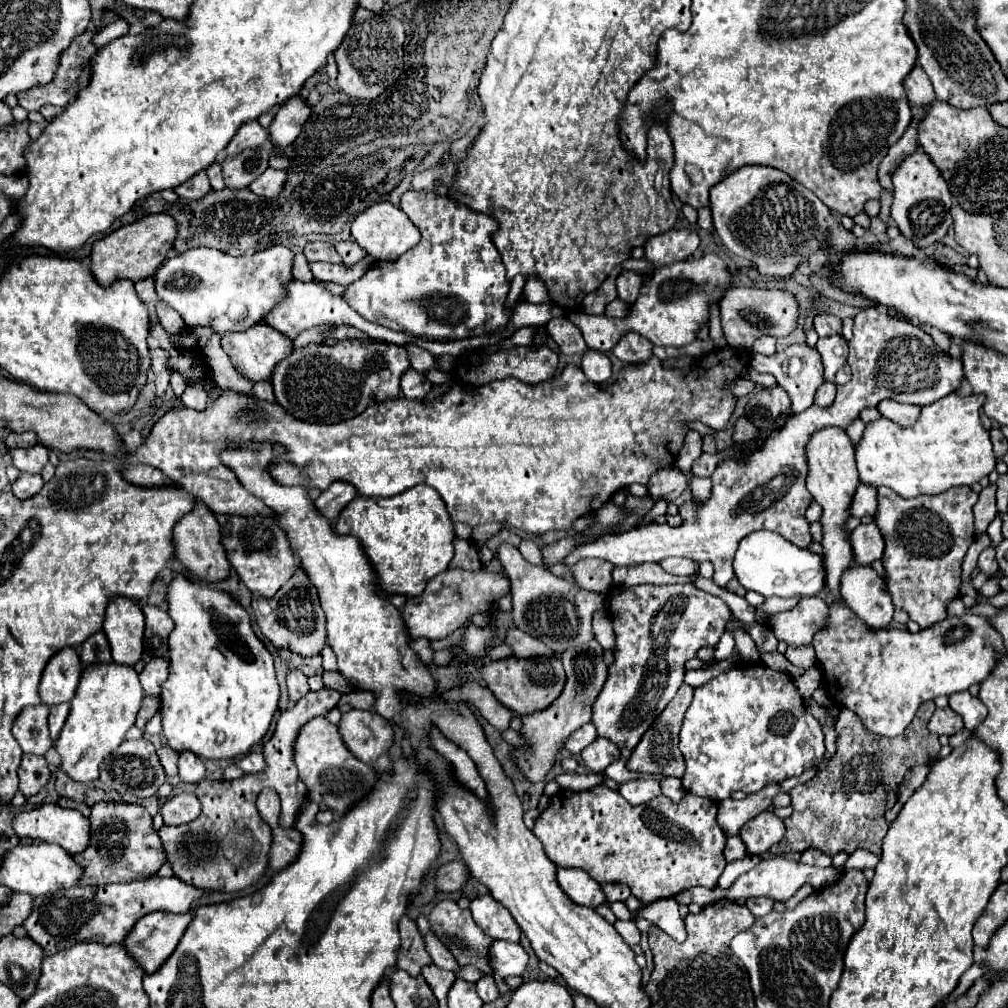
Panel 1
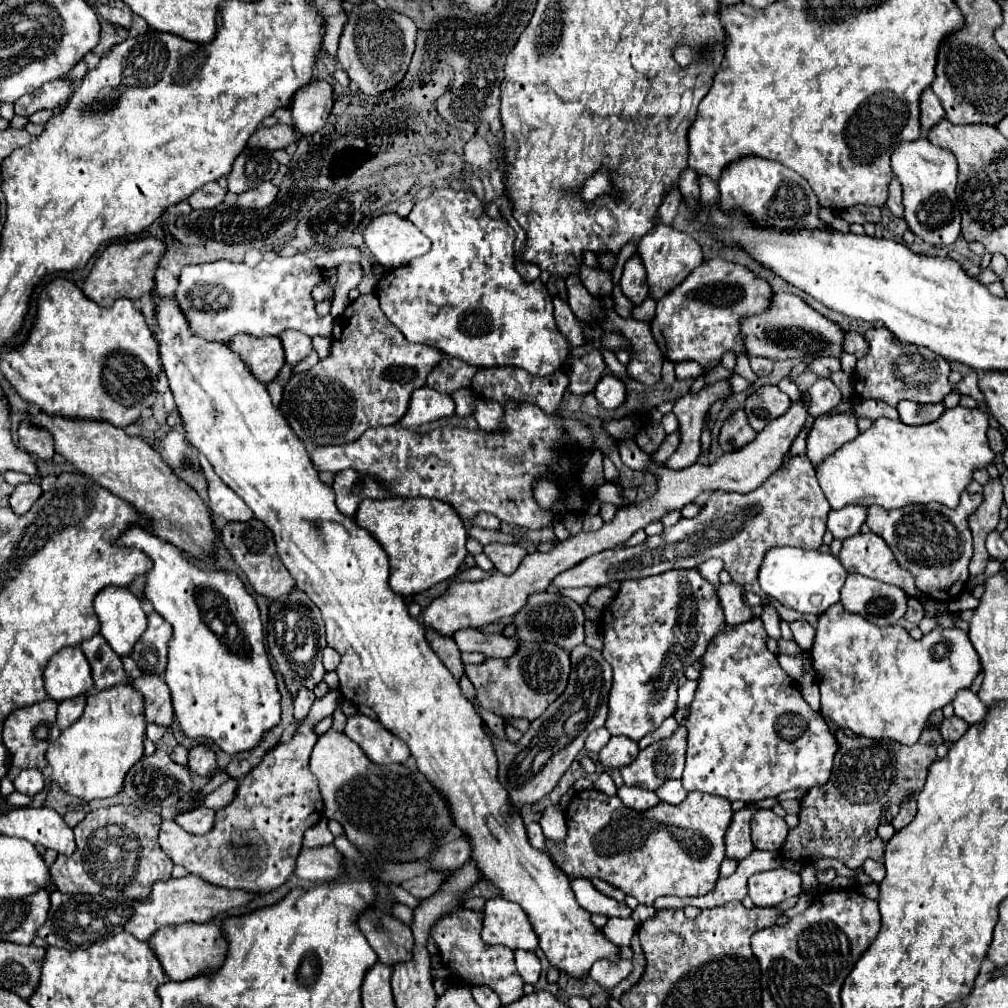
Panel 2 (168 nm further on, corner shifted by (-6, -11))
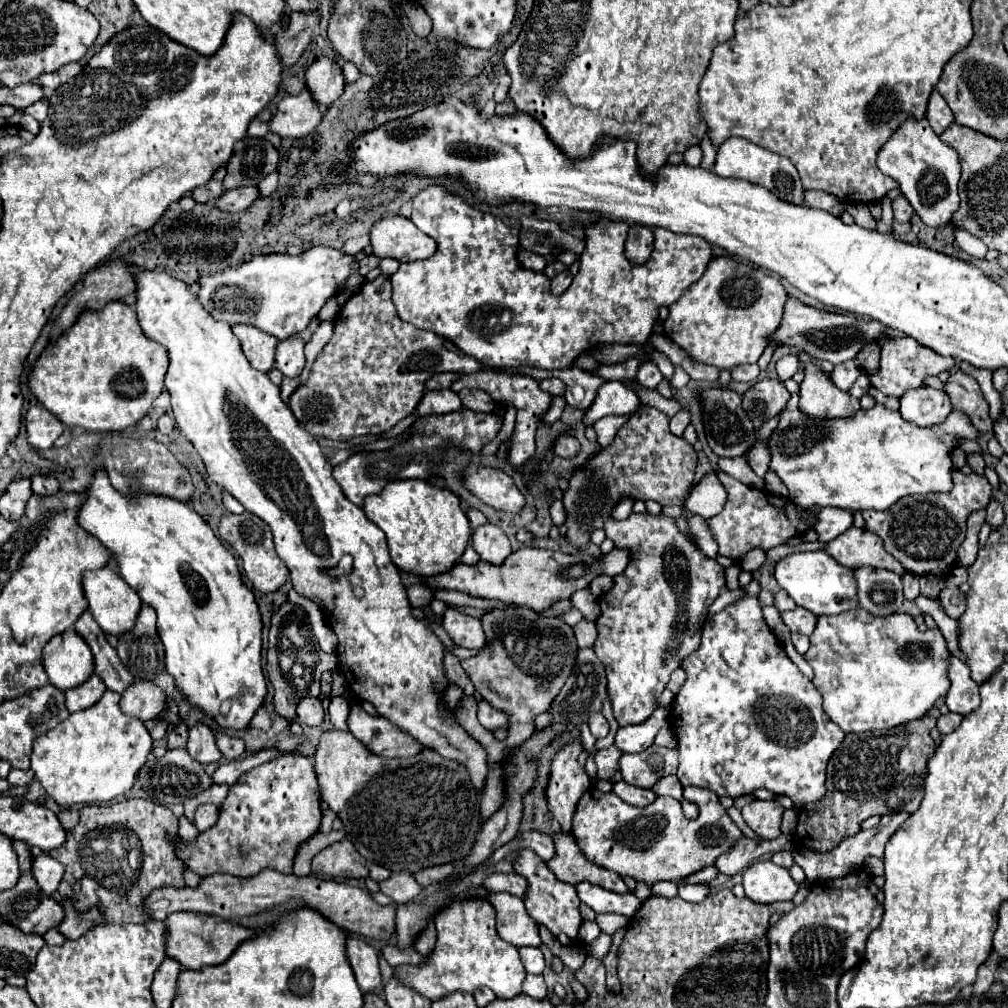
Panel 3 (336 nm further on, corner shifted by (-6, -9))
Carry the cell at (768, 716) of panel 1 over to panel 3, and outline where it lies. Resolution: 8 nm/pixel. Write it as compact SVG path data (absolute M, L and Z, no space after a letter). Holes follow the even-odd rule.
M758 582L744 588L746 598L730 604L722 612L708 618L702 630L702 644L696 654L682 664L686 670L686 684L676 694L676 704L670 710L672 730L678 738L680 768L678 780L682 786L700 786L718 796L738 798L766 788L774 794L788 796L796 808L824 796L826 764L832 752L842 744L844 732L822 710L822 698L814 684L790 662L782 644L768 628L762 608L758 604ZM736 724L748 724L750 734L744 740L734 736Z

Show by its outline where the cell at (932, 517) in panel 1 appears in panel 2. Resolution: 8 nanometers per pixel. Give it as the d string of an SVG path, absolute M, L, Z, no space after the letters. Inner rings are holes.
M962 492L956 508L944 508L942 504L916 504L904 506L898 510L868 508L866 524L874 534L884 538L884 542L894 552L896 562L910 570L916 586L922 594L944 592L948 598L954 598L962 592L968 580L968 562L972 558L972 534L968 526L968 516L980 506L982 494Z

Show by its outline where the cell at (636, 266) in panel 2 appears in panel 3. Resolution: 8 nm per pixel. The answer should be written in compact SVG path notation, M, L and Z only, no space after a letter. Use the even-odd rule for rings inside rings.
M632 226L628 230L628 240L626 240L626 258L630 264L644 264L648 262L652 254L652 230L646 226Z

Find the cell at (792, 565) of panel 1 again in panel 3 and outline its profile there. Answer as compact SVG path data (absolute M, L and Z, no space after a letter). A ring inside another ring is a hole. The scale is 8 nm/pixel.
M824 550L802 552L802 554L792 554L782 558L774 568L774 578L778 586L786 590L788 596L796 602L796 606L806 608L816 616L840 614L858 608L854 570L840 566L830 554L824 554Z

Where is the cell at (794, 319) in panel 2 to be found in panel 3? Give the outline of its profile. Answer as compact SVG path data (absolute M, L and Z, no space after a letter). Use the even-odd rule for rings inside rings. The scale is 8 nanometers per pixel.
M788 298L784 304L782 322L780 322L776 334L772 334L768 338L768 344L780 344L780 346L790 346L790 348L796 346L800 352L806 352L812 358L828 360L836 366L836 364L842 364L846 360L856 358L856 354L862 350L862 346L866 342L878 340L884 334L884 330L886 328L882 328L880 322L872 322L866 318L858 320L852 314L824 312L824 310L806 306L796 298Z

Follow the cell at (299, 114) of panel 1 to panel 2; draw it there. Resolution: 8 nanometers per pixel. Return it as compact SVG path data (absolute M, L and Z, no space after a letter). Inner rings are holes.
M312 80L292 100L292 124L306 136L320 130L334 106L334 90L324 80Z

